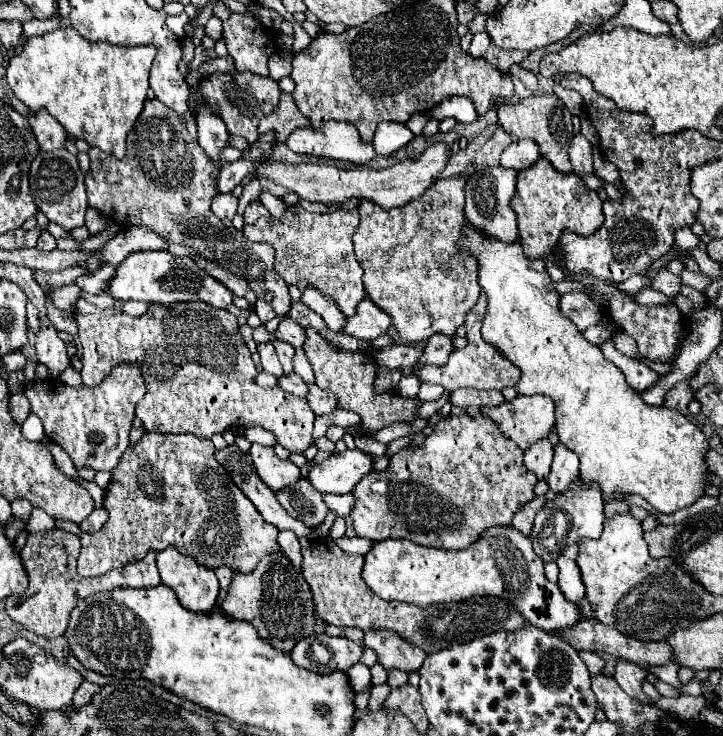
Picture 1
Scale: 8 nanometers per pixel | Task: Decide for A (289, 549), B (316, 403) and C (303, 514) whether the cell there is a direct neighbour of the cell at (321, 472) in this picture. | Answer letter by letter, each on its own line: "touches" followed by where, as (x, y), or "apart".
A: apart
B: apart
C: touches (313, 486)

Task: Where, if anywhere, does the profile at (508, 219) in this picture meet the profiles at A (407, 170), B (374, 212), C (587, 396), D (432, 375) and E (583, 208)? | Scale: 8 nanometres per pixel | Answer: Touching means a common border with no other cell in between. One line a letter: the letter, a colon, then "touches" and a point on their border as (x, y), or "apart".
A: apart
B: touches (464, 200)
C: touches (489, 235)
D: apart
E: touches (513, 209)

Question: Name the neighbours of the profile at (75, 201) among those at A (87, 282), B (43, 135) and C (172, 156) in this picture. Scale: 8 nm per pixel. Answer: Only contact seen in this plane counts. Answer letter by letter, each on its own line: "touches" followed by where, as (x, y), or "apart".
A: apart
B: touches (53, 149)
C: touches (86, 190)

